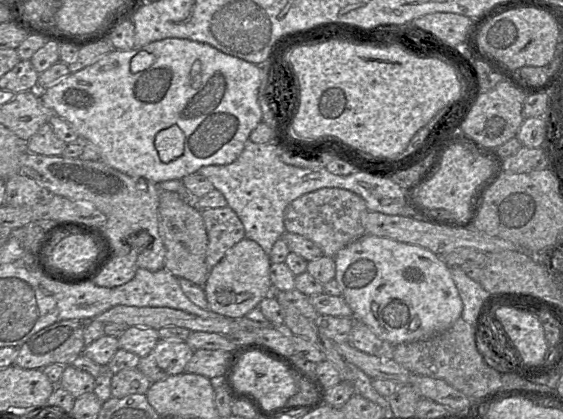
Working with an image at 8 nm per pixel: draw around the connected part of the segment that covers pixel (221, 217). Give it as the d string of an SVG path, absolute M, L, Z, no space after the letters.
M228 205L201 211L208 236L207 265L211 269L225 253L245 237L245 229L235 211Z

